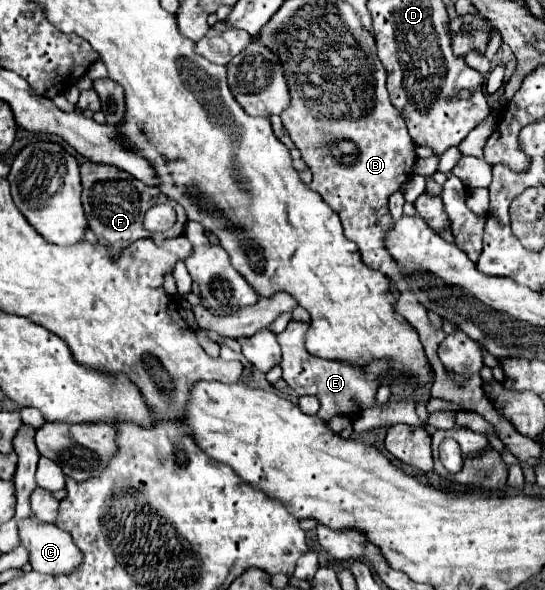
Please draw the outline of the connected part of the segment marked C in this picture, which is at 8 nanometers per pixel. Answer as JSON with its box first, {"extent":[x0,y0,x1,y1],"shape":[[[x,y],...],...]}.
{"extent":[18,517,82,573],"shape":[[[34,517],[22,519],[18,523],[18,535],[30,553],[32,569],[38,573],[68,573],[82,561],[82,553],[72,537],[54,523],[42,523]]]}

